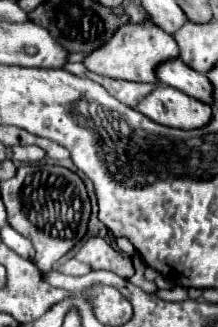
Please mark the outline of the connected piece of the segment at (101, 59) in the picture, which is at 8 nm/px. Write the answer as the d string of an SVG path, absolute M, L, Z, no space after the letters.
M140 22L140 24L126 24L120 28L114 38L98 48L96 52L88 54L84 64L90 72L108 76L108 78L120 78L120 80L130 80L130 82L150 82L156 84L156 68L158 64L178 58L178 46L170 34L166 34L162 28L158 28L154 22Z

